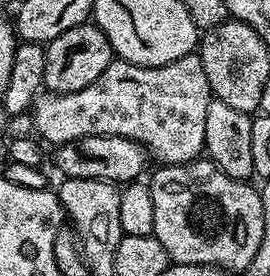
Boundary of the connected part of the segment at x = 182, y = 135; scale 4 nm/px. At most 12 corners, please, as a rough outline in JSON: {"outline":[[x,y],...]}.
{"outline":[[195,52],[115,60],[80,92],[39,94],[43,143],[111,134],[179,166],[205,151]]}

